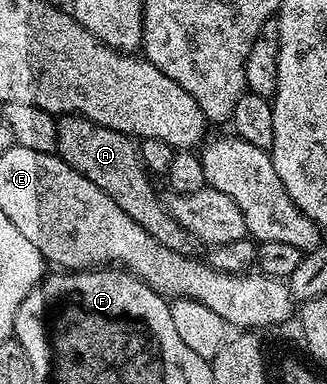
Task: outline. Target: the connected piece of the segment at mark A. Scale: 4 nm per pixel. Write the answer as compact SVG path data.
M63 114L56 119L57 145L55 153L75 172L87 176L95 188L107 192L135 224L139 224L159 244L171 248L180 254L192 255L195 240L171 216L168 205L157 196L151 176L141 163L138 143L123 132L115 132L106 126L96 126L90 118L81 114Z

